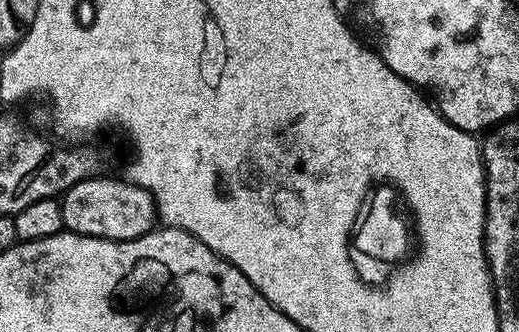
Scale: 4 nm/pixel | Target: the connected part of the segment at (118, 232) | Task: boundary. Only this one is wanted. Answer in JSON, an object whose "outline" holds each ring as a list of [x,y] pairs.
{"outline":[[[124,176],[100,177],[84,178],[78,184],[71,186],[69,190],[64,191],[59,199],[64,230],[67,233],[121,242],[134,240],[138,236],[146,236],[157,229],[156,205],[150,192],[146,192],[146,188],[128,181]]]}

